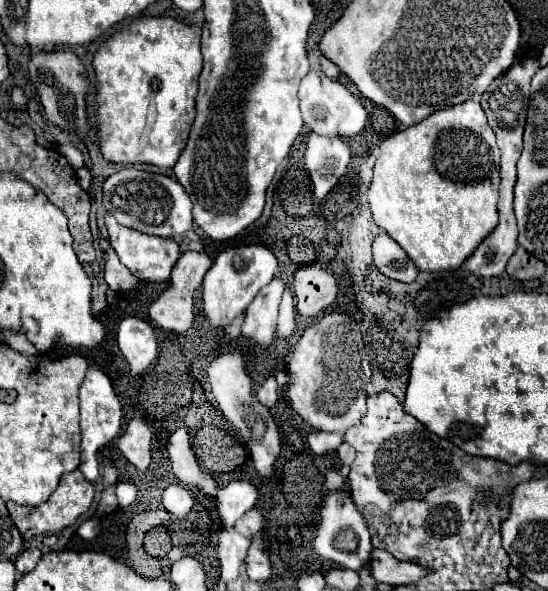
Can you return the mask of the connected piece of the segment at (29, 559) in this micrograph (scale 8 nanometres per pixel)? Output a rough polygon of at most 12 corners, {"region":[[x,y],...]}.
{"region":[[28,548],[16,558],[16,570],[26,574],[34,570],[42,552]]}

